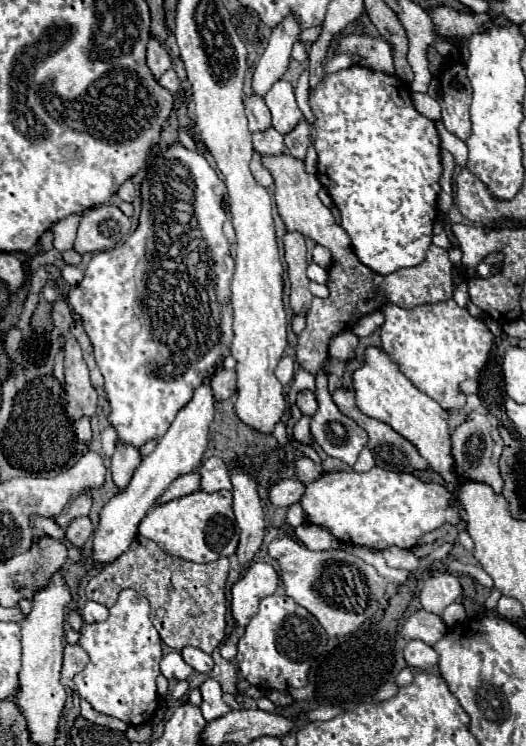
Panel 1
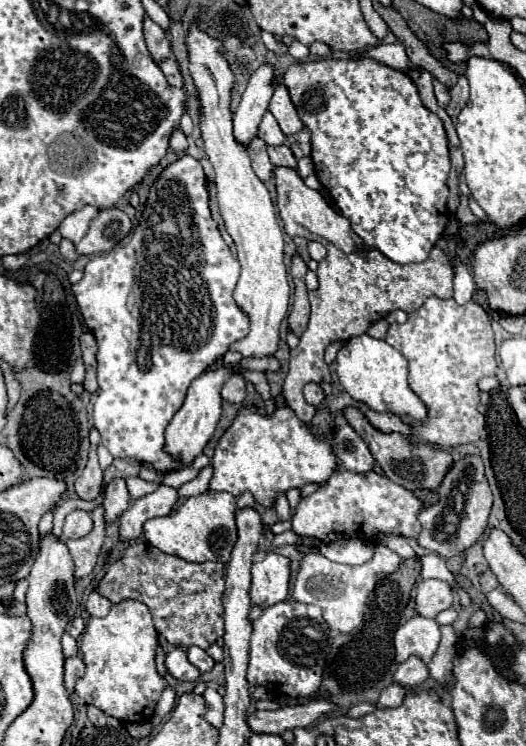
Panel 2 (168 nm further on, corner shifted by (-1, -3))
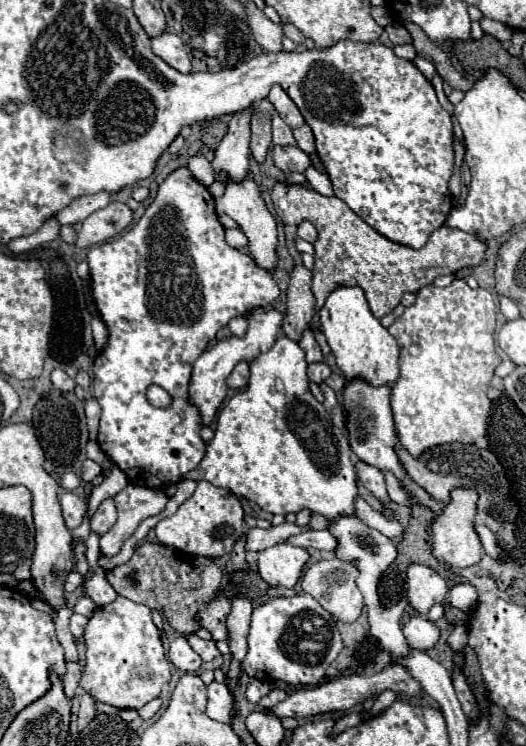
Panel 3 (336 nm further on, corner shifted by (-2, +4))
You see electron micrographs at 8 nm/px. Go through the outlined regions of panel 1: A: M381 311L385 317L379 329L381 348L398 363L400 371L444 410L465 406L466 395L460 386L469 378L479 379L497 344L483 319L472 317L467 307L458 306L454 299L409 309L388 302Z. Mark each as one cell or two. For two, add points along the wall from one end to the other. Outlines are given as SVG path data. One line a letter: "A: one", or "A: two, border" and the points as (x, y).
A: one

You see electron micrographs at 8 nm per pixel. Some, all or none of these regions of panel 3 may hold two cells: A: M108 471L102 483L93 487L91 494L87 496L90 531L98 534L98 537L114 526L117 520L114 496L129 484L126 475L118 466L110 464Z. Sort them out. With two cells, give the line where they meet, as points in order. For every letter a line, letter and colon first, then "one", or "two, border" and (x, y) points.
A: two, border (113, 499), (111, 497), (104, 499), (89, 517)

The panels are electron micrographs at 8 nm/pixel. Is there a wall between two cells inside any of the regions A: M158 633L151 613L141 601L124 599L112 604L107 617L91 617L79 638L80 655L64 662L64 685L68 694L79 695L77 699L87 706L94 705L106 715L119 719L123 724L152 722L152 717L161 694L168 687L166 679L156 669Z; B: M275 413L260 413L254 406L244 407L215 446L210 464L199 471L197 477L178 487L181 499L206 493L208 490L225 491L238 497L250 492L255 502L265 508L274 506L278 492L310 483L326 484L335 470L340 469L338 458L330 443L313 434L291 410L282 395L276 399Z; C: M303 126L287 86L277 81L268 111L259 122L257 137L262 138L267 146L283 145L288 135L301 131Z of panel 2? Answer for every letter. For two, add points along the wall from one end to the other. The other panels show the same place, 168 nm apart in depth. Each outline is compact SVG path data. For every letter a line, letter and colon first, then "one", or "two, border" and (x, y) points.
A: two, border (80, 654), (85, 667), (84, 672), (74, 684), (73, 694)
B: two, border (211, 463), (213, 472), (208, 482), (210, 489)
C: two, border (268, 111), (274, 116), (278, 127), (286, 136)

